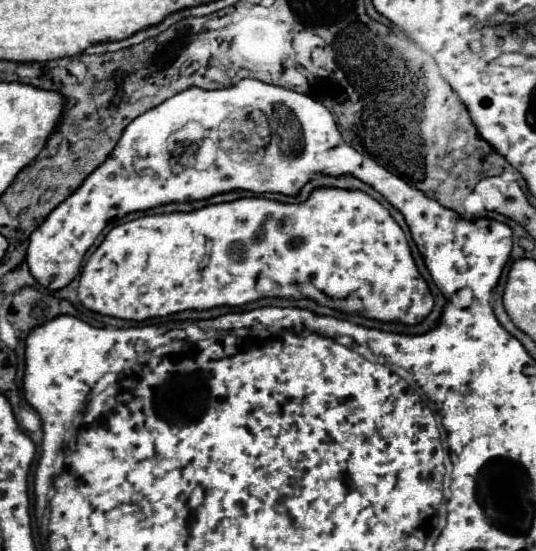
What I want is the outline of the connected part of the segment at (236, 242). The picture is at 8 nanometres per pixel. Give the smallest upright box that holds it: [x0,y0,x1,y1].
[78,187,434,325]

